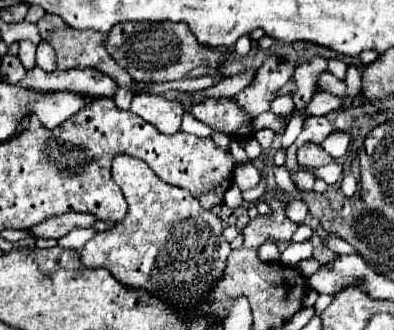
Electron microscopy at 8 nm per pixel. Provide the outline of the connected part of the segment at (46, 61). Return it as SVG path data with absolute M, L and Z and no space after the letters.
M41 40L37 44L37 66L43 68L45 72L53 72L55 70L55 50L45 40Z

